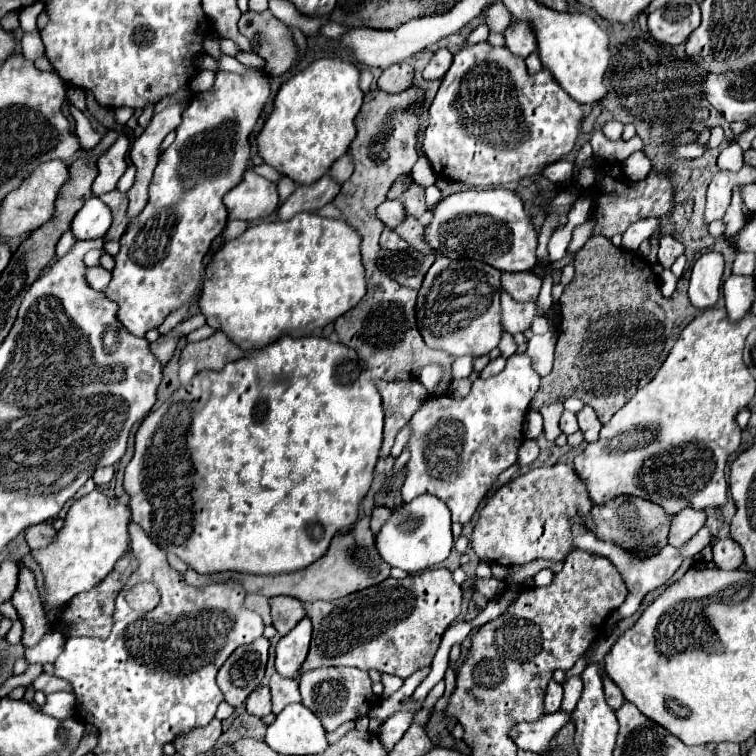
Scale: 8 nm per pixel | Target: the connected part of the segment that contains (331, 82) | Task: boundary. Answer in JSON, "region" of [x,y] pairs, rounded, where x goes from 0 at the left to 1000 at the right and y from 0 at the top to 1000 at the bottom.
{"region":[[[427,75],[372,110],[361,147],[340,179],[345,210],[396,245],[425,237],[435,221],[459,202],[470,181],[470,152],[480,136],[475,91],[448,75]]]}

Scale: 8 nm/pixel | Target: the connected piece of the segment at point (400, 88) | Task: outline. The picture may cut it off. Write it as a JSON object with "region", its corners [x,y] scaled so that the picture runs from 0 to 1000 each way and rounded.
{"region":[[[522,83],[501,102],[501,118],[512,123],[533,123],[546,112],[546,89],[541,83]]]}

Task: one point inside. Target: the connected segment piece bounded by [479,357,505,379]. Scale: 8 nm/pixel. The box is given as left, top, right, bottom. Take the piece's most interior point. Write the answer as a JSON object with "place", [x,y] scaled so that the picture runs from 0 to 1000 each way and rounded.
{"place":[656,483]}

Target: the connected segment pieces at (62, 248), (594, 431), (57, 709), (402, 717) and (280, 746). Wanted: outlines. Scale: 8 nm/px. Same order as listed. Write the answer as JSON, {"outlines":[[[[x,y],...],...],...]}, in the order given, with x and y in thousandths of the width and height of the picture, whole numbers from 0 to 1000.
{"outlines":[[[[89,304],[89,308],[83,308],[83,313],[78,316],[78,321],[75,321],[75,337],[78,340],[83,340],[83,337],[89,337],[89,332],[97,327],[97,321],[99,321],[99,316],[97,316],[97,311],[94,311],[94,304]]],[[[771,538],[766,546],[763,546],[763,557],[766,557],[766,565],[774,575],[774,583],[776,586],[784,586],[790,578],[792,578],[792,570],[795,570],[795,557],[790,554],[787,544],[782,538]]],[[[73,914],[73,917],[62,919],[57,943],[75,948],[75,951],[94,948],[99,943],[99,919],[91,914]]],[[[544,925],[533,927],[533,935],[528,943],[522,943],[520,948],[515,948],[499,967],[501,980],[507,988],[512,988],[512,993],[520,993],[520,988],[528,983],[528,978],[536,972],[536,967],[544,959],[544,951],[552,940],[538,940],[538,933],[544,930]]],[[[401,930],[380,933],[364,948],[364,954],[358,959],[353,959],[351,980],[361,993],[366,993],[372,999],[422,999],[435,985],[430,978],[430,964],[427,964],[422,948],[417,948],[417,943],[409,940]]]]}

